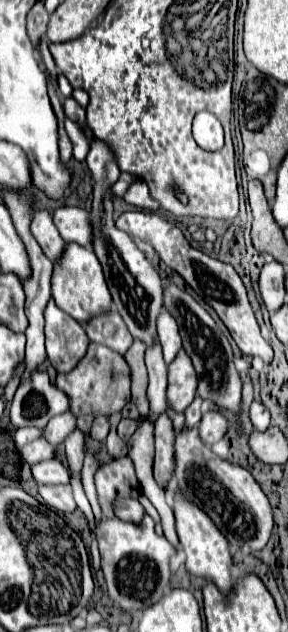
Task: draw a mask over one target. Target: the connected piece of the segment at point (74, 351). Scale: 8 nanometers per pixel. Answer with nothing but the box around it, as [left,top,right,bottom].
[45,299,89,373]

